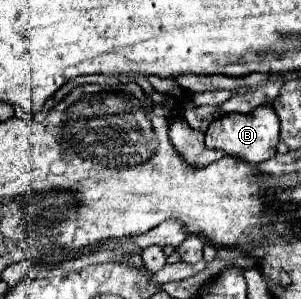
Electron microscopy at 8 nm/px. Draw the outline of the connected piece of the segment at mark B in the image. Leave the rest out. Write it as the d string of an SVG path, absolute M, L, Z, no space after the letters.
M270 106L254 108L248 114L226 114L220 120L214 120L206 130L206 146L224 150L228 156L236 156L238 160L248 160L248 164L258 164L276 154L280 134L280 120Z

